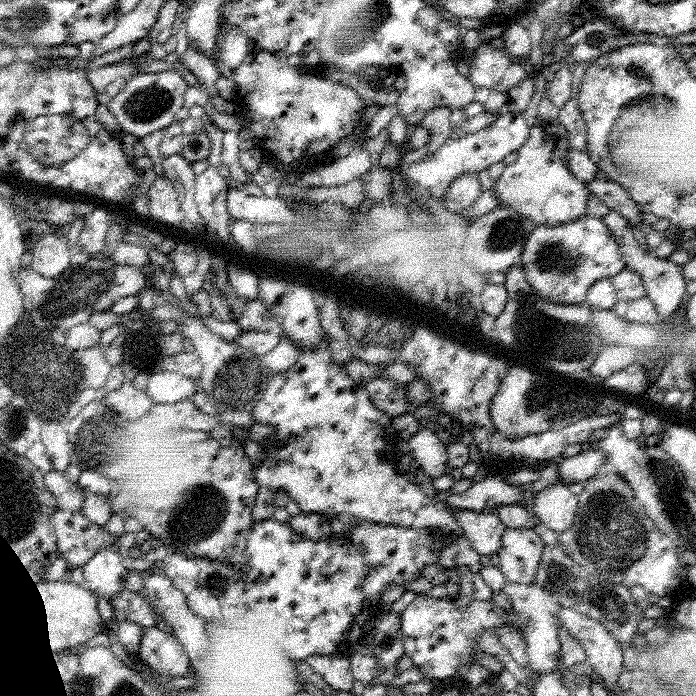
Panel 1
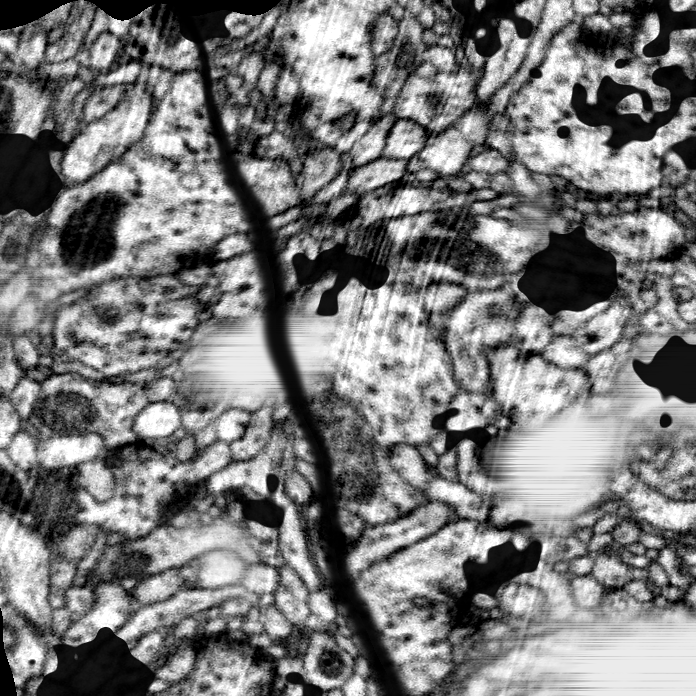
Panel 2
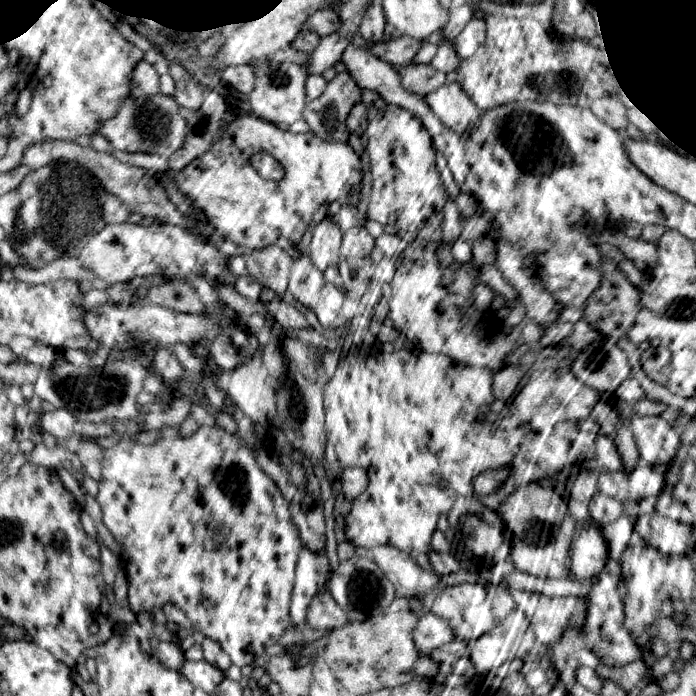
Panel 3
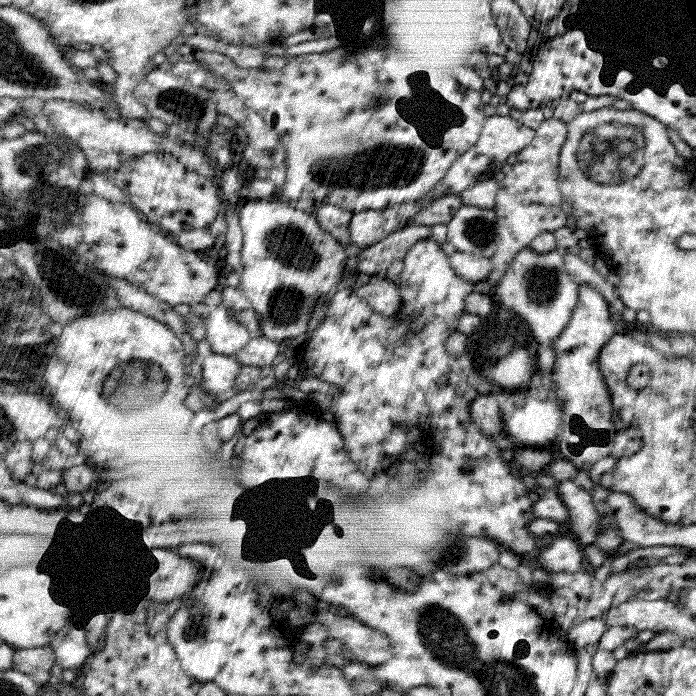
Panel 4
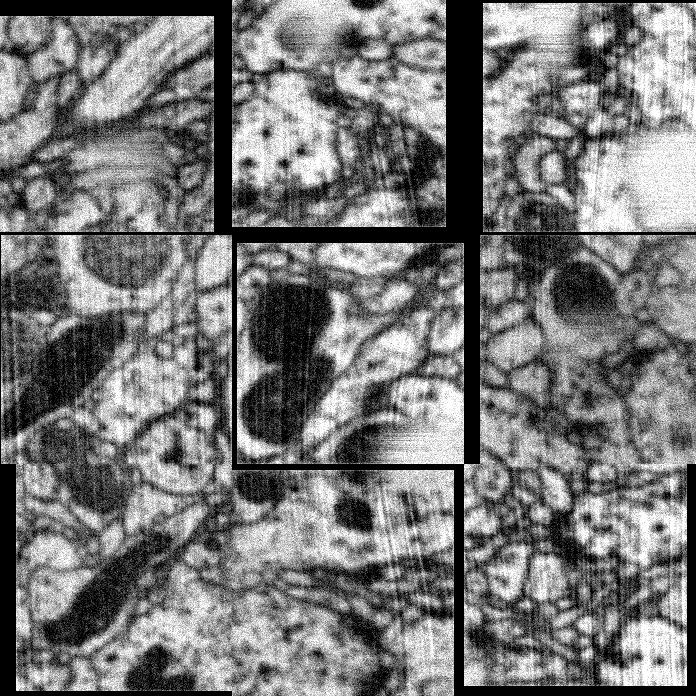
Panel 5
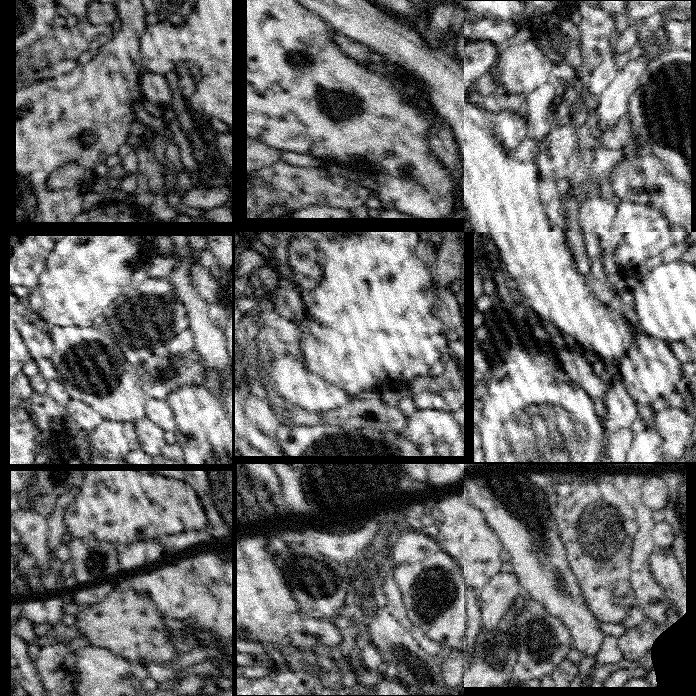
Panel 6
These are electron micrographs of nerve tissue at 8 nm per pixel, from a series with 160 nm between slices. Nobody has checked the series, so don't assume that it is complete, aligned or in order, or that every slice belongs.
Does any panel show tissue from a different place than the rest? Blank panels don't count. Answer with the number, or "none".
none

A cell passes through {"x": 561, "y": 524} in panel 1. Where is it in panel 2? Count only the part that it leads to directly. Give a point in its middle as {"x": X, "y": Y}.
{"x": 406, "y": 140}

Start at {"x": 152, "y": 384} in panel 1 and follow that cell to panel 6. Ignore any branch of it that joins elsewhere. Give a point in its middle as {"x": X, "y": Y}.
{"x": 439, "y": 435}

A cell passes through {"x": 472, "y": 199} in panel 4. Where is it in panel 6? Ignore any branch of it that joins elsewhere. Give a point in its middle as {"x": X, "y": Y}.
{"x": 112, "y": 440}

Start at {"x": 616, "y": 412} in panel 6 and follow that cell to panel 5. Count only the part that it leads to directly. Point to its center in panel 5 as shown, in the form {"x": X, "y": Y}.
{"x": 41, "y": 192}

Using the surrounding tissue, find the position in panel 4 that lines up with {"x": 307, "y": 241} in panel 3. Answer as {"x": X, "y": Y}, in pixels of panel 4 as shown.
{"x": 186, "y": 368}

